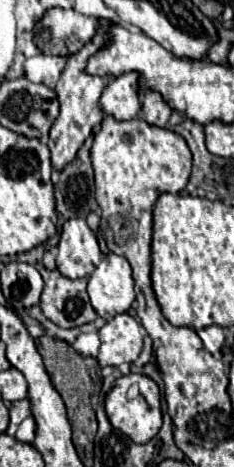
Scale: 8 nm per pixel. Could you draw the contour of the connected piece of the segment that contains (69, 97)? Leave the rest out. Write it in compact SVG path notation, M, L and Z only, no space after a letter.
M99 29L99 33L95 33L95 37L79 53L69 57L61 79L55 85L55 93L61 103L61 113L51 127L51 137L47 143L51 149L51 163L55 169L63 169L75 157L75 153L79 151L83 141L91 135L93 127L97 123L101 123L101 119L105 117L103 109L99 109L99 97L101 97L105 85L111 81L111 77L91 77L89 73L83 73L89 57L93 53L97 53L103 45L107 45L107 33L103 33L103 29Z

